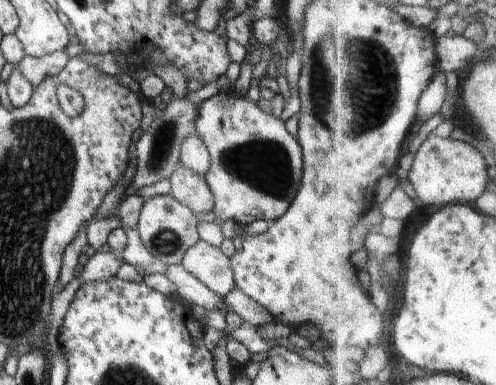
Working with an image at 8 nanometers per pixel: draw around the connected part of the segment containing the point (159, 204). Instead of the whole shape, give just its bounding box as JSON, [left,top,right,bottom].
[136,195,200,266]

